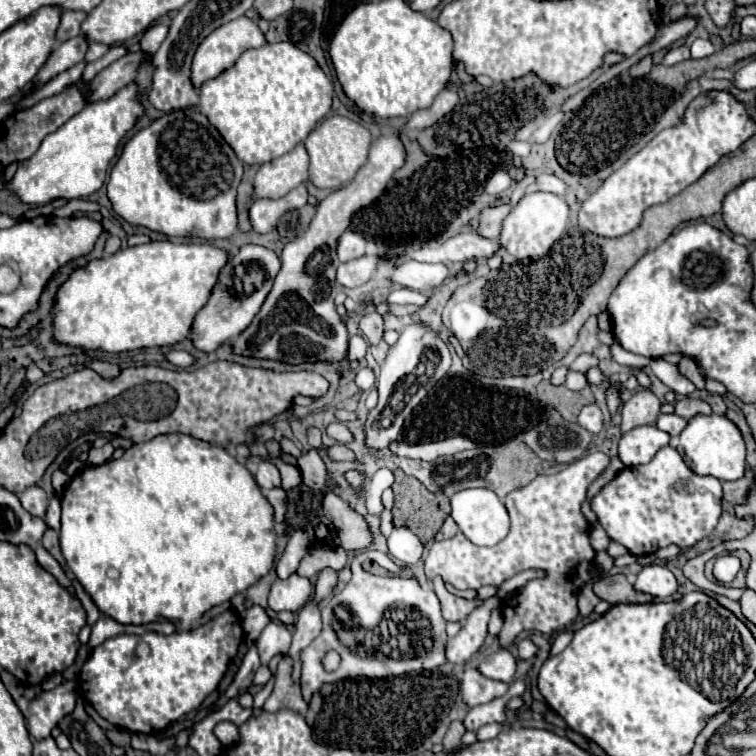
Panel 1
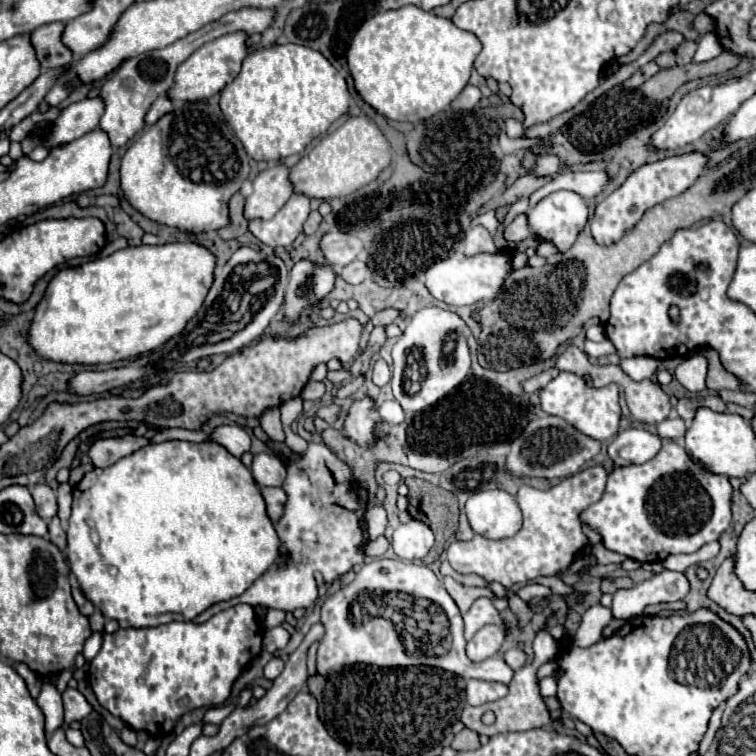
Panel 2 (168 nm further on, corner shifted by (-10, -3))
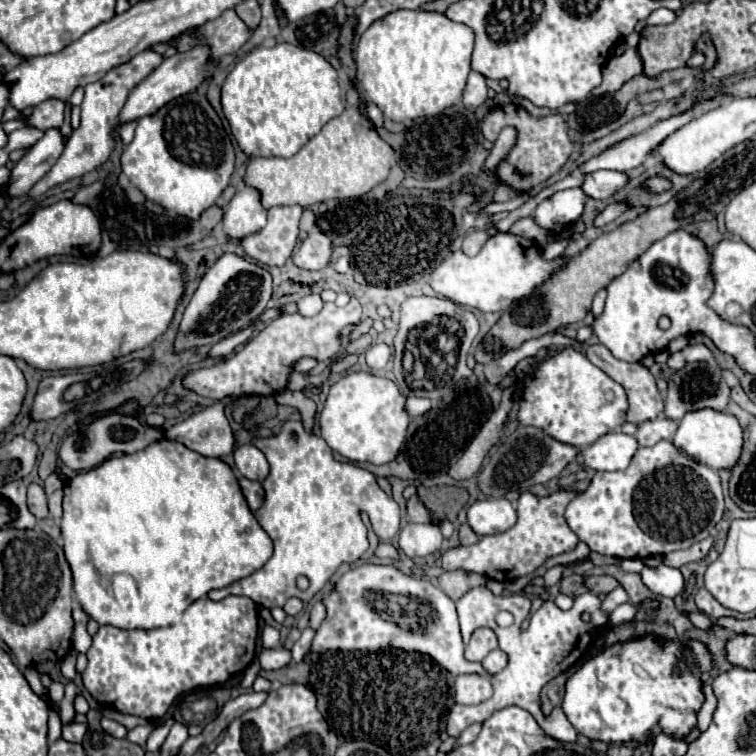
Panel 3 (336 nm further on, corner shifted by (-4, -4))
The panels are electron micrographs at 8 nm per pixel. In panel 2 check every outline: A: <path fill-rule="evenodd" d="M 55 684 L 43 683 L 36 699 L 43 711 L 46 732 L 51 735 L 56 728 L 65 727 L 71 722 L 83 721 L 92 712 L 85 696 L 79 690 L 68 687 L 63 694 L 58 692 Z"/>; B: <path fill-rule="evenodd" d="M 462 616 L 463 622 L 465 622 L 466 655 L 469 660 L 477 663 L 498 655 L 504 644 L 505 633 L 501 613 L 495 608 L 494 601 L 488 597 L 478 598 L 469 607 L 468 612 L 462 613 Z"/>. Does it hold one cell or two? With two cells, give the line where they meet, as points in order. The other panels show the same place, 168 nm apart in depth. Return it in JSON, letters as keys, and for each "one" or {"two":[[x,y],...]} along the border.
{"A":{"two":[[62,694],[61,703],[63,706],[63,723],[65,725]]},"B":{"two":[[502,628],[494,623],[485,624],[466,641]]}}

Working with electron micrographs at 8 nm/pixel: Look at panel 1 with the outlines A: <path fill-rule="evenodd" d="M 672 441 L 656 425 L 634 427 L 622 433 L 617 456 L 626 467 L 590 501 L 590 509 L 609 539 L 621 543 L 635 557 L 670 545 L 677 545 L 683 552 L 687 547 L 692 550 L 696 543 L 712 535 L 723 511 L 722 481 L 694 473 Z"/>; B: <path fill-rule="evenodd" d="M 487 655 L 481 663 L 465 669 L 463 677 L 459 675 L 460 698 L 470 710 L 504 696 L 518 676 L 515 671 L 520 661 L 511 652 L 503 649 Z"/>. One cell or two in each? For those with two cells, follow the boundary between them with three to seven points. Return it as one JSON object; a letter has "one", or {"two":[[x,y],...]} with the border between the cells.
{"A":{"two":[[671,443],[665,444],[647,462],[626,467]]},"B":{"two":[[474,665],[488,678],[500,680],[508,684]]}}

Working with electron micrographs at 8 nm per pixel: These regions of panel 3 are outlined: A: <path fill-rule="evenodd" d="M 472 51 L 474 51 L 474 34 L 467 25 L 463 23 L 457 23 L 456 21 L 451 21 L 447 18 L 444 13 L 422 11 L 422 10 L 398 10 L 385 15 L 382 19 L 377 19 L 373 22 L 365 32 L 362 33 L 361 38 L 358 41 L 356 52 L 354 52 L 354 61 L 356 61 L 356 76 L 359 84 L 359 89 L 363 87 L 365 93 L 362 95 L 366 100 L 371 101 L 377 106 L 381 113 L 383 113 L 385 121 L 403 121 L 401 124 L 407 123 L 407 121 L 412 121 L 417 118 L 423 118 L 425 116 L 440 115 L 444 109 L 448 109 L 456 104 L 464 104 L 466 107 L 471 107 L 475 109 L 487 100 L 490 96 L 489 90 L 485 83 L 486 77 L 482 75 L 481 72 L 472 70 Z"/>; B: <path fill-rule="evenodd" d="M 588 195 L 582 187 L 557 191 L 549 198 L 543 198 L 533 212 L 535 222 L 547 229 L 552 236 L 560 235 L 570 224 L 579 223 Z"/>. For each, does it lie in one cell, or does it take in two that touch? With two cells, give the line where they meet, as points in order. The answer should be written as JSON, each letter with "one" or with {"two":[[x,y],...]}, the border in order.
{"A":{"two":[[471,69],[462,91],[461,102]]},"B":"one"}

